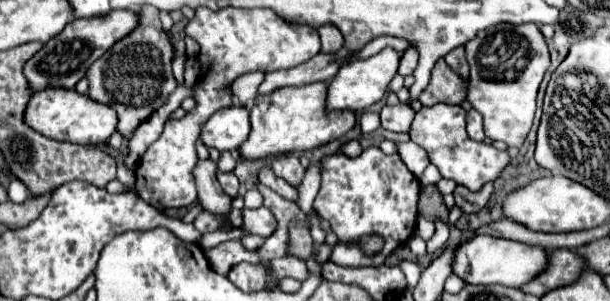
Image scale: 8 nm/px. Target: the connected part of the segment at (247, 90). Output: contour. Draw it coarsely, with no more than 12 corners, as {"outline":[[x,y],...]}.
{"outline":[[255,71],[233,83],[233,93],[243,107],[255,97],[263,75]]}

